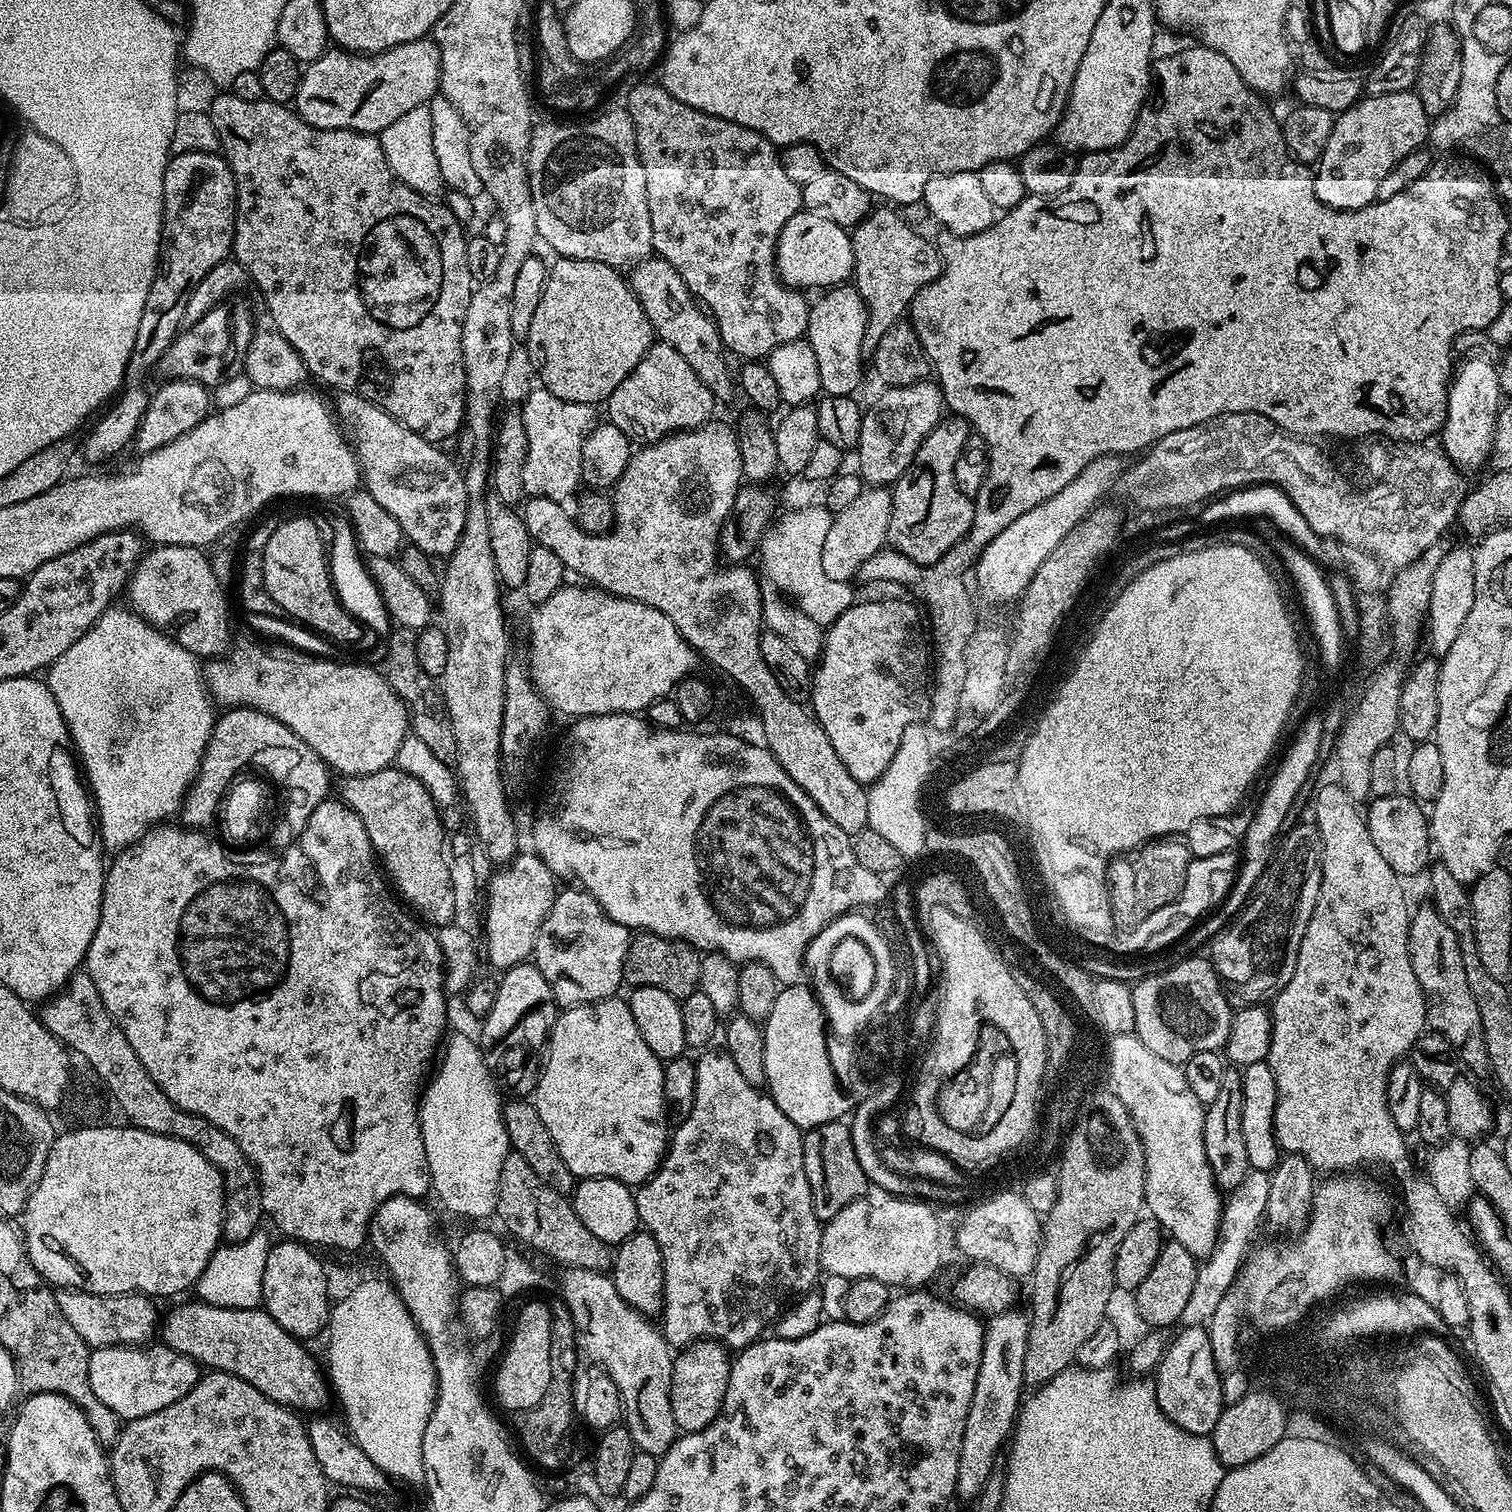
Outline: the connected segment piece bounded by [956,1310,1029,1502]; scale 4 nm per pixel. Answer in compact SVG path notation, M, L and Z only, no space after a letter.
M1009 1310L1006 1312L1000 1312L996 1316L991 1317L987 1321L986 1327L984 1329L984 1345L982 1346L982 1362L978 1366L978 1382L974 1382L974 1398L970 1402L970 1414L966 1414L966 1430L962 1434L962 1450L960 1451L960 1457L958 1458L958 1482L956 1483L956 1496L959 1499L968 1500L968 1502L975 1501L976 1497L980 1495L982 1486L986 1486L986 1478L990 1478L990 1474L997 1467L996 1455L1001 1452L1005 1447L1006 1441L1011 1437L1014 1431L1014 1425L1018 1420L1018 1413L1022 1407L1022 1395L1020 1396L1020 1391L1025 1391L1026 1385L1024 1382L1024 1363L1026 1362L1026 1342L1028 1341L1028 1321L1029 1317L1024 1316L1020 1313L1020 1310Z

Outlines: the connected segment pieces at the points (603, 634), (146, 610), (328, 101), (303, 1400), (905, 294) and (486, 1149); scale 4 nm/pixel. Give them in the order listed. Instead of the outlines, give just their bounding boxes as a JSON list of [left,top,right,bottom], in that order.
[[528,586,698,718],[126,544,233,657],[294,38,440,134],[158,1302,330,1414],[850,206,942,358],[420,1032,510,1222]]

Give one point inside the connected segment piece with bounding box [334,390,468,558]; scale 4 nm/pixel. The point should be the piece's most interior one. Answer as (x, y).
(412, 478)

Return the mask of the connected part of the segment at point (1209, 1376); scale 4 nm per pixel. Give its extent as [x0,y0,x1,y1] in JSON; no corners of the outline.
[1154,1326,1224,1437]

